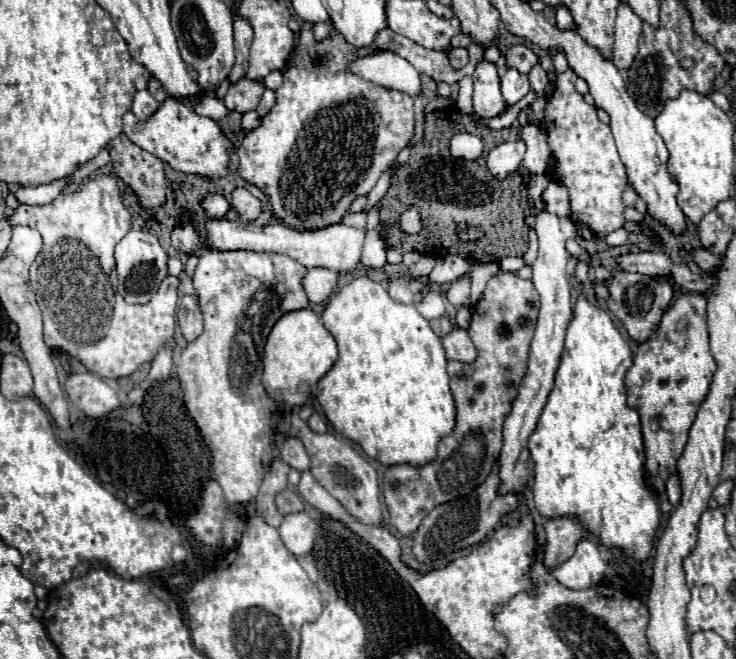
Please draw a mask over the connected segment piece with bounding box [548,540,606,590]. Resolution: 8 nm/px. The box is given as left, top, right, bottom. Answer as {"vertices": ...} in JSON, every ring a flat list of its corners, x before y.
{"vertices":[[582,540,570,560,548,571,564,586,572,590,586,590,602,582,604,570,606,562,600,558,598,546,592,540]]}

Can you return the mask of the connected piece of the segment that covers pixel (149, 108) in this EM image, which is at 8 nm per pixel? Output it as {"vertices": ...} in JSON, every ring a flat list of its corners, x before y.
{"vertices":[[138,90,134,100,132,100,132,112,140,118,140,120,146,120,150,114,156,112,160,104,152,98,152,94,148,90]]}

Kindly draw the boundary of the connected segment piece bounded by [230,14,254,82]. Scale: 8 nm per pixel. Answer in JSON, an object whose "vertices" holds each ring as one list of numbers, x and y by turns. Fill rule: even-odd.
{"vertices":[[240,14,234,16,234,48,236,48,236,64,230,72,230,82,238,82,244,78,248,68,248,50,254,40,254,30,250,28,250,22,242,18]]}

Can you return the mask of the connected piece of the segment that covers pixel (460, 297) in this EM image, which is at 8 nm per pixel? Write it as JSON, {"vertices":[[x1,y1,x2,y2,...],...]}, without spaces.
{"vertices":[[468,276,452,282,452,284,450,284,450,290,446,292,448,302,454,304,456,308,468,306,468,296,470,296,470,278,468,278]]}

